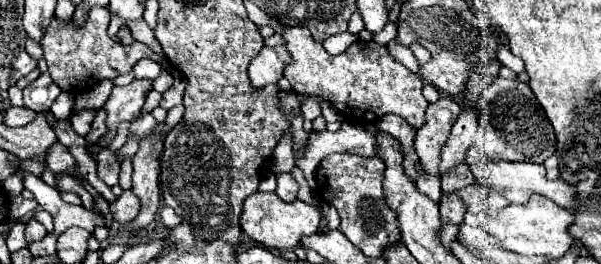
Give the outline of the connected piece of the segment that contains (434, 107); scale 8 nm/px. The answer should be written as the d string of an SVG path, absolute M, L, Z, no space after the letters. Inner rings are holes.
M441 98L439 102L429 104L427 124L419 128L415 136L415 150L417 150L419 162L433 176L439 176L439 160L441 160L439 154L451 134L455 120L459 118L459 112L461 112L461 106L451 98Z

